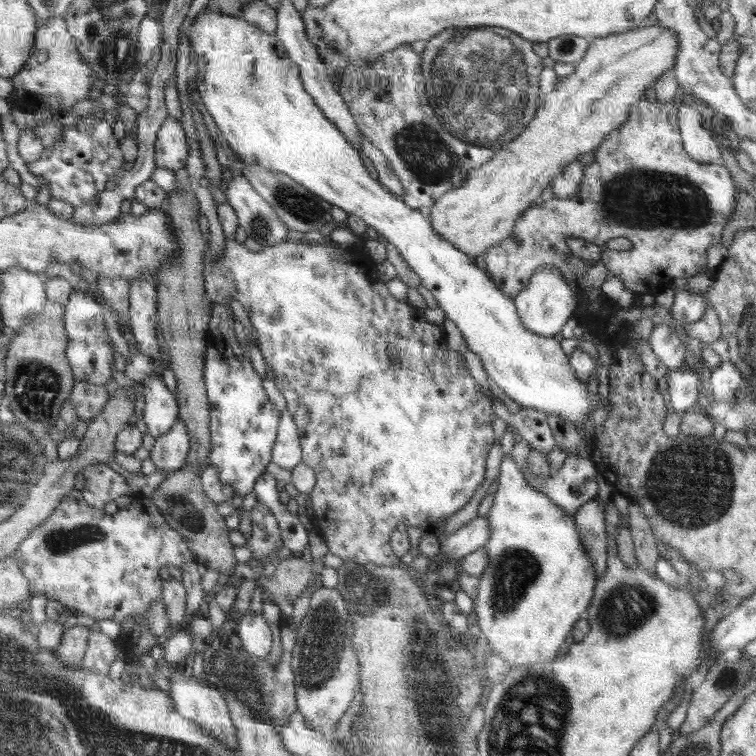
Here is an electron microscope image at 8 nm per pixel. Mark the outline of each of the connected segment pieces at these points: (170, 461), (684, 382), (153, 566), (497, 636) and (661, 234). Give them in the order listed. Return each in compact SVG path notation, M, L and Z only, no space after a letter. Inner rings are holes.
M179 419L170 431L156 438L150 458L156 465L156 469L165 469L168 473L167 476L171 476L184 467L190 446L187 427Z
M695 366L669 371L664 383L667 386L668 409L683 413L697 409L700 383Z
M74 490L60 503L54 512L31 535L24 540L14 556L22 563L24 573L31 582L33 596L44 594L48 600L59 600L64 605L75 608L77 614L88 621L115 620L121 623L128 615L140 623L140 640L132 646L131 653L137 658L148 655L152 647L162 641L150 634L151 625L146 628L146 612L149 613L152 600L160 598L160 574L158 570L170 566L172 571L186 568L186 564L196 560L189 548L188 538L170 528L169 523L162 516L161 510L156 508L151 498L133 496L131 504L119 509L115 514L108 514L104 509L91 507L78 490Z
M510 455L502 458L499 474L500 486L494 495L494 504L486 514L490 538L484 548L490 564L479 577L480 584L473 601L472 626L480 630L479 642L490 646L491 652L498 653L511 667L545 663L559 656L560 645L578 619L584 616L596 590L597 572L583 545L581 533L577 531L576 516L570 515L545 493L531 487Z
M642 96L640 102L633 103L628 122L610 132L605 142L594 151L594 162L586 166L584 180L580 182L580 188L574 196L566 199L554 198L530 208L530 211L516 222L508 239L490 247L490 250L482 255L482 266L486 267L497 287L505 292L507 297L514 299L520 294L522 288L529 286L530 278L533 278L538 270L542 270L542 267L556 267L577 293L577 310L573 317L578 317L582 325L587 325L588 329L596 332L600 338L607 338L606 321L590 311L590 291L592 287L601 287L609 273L618 276L622 284L633 293L656 295L666 290L666 286L672 286L672 282L666 280L689 279L694 274L710 270L708 250L721 242L724 226L728 222L733 223L731 219L736 208L736 185L730 177L730 171L722 168L721 164L701 163L688 156L678 130L677 114L674 103L662 104L658 100L651 103L646 96ZM570 236L583 238L601 248L604 248L610 239L618 236L628 238L633 245L632 249L626 252L604 251L601 262L584 272L578 272L570 268L571 251L566 244L566 239Z

